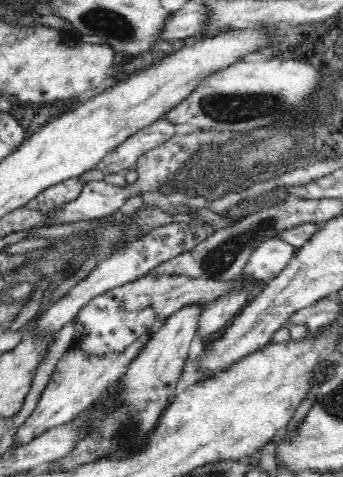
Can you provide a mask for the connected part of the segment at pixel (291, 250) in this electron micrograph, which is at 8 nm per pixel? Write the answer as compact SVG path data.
M280 237L268 238L254 248L243 269L244 275L252 275L255 280L262 279L269 283L277 277L290 262L297 248L283 241Z

